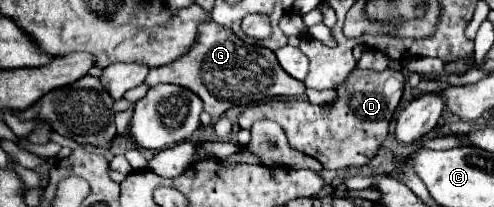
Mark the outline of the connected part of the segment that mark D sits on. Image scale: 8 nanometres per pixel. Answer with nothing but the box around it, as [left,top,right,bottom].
[238,69,404,169]

